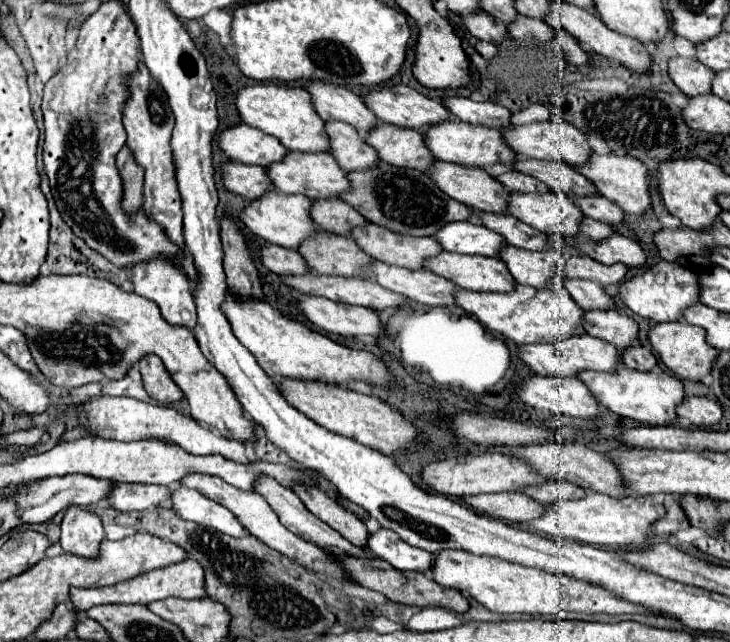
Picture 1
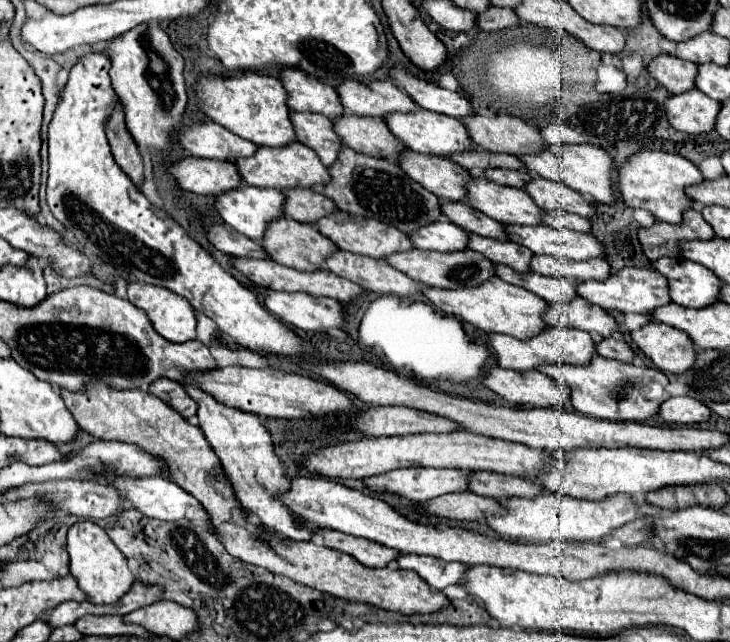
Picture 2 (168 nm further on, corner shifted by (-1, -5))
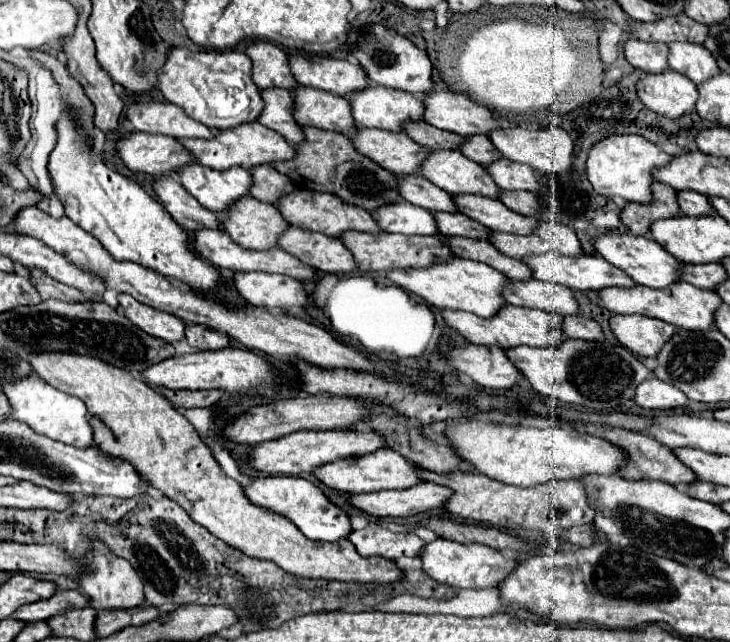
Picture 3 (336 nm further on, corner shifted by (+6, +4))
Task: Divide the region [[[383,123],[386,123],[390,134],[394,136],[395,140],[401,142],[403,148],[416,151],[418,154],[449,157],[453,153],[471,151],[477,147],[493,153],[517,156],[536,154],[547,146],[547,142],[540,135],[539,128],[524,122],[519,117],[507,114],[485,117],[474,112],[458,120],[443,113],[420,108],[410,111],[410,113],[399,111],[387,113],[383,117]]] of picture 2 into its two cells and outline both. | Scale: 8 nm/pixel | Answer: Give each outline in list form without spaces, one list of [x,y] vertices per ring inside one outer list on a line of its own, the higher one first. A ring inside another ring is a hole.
[[[422,108],[410,111],[410,113],[395,111],[384,115],[383,123],[386,123],[390,134],[394,136],[395,140],[401,142],[403,148],[416,151],[418,154],[449,157],[453,153],[471,151],[476,148],[471,143],[470,137],[466,134],[465,128],[460,121],[443,113],[436,113]]]
[[[478,112],[459,119],[464,126],[471,143],[477,148],[482,148],[493,153],[507,153],[509,155],[536,154],[546,148],[547,142],[542,139],[539,128],[524,122],[513,115],[495,114],[484,116]]]

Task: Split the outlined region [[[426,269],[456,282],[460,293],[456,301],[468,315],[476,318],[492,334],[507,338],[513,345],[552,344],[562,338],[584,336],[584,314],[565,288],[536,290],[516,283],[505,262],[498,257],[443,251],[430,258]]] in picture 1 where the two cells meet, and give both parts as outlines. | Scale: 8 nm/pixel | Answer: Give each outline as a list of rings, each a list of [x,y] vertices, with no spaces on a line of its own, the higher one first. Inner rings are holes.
[[[443,251],[430,258],[426,269],[456,282],[460,289],[475,292],[508,293],[516,280],[498,257],[458,254]]]
[[[516,283],[508,293],[475,292],[460,289],[456,301],[468,315],[476,318],[492,334],[507,338],[513,345],[552,344],[562,338],[584,336],[584,314],[565,288],[536,290]]]

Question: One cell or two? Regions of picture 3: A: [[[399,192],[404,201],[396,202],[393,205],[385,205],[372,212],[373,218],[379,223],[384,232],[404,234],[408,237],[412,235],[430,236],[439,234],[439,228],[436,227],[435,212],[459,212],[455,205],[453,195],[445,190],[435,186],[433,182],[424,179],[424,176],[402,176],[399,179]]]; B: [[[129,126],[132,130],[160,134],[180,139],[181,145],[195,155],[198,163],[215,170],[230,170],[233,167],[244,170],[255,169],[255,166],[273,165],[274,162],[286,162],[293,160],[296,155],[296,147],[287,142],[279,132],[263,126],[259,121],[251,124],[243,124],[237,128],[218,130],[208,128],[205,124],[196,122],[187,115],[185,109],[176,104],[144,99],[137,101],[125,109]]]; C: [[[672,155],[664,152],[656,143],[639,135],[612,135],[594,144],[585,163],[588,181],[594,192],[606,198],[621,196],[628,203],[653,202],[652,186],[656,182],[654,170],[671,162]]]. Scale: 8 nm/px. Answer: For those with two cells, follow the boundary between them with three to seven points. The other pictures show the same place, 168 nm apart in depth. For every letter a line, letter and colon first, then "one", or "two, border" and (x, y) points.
A: two, border (404, 201), (414, 203), (433, 213)
B: two, border (216, 131), (215, 135), (208, 139), (194, 137), (180, 139)
C: one

